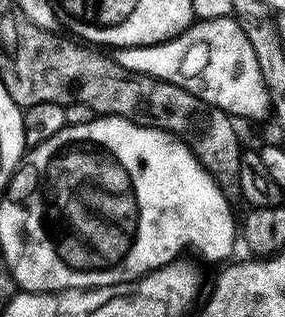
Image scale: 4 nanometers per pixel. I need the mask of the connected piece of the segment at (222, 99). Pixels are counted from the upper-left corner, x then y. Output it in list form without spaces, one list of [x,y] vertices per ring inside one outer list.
[[[230,16],[198,20],[193,26],[160,44],[119,48],[113,57],[120,66],[155,76],[157,80],[172,82],[234,118],[258,116],[262,107],[265,109],[268,104],[266,83],[260,74],[252,42],[246,37],[245,27]]]

